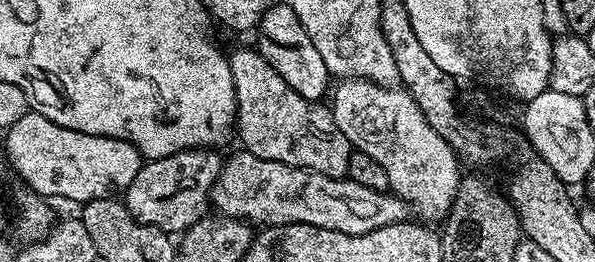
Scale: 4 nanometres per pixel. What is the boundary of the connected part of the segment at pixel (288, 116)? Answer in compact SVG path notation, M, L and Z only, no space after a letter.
M258 49L251 50L235 50L230 51L229 61L231 63L231 75L233 76L233 84L235 85L235 130L237 138L243 141L242 149L253 156L261 156L261 160L277 160L281 164L289 164L297 168L305 168L313 172L321 172L330 178L341 178L346 175L349 168L349 156L353 149L351 141L345 136L345 132L341 132L341 128L337 128L335 118L331 115L330 109L322 101L310 102L305 96L301 96L297 92L293 92L293 88L289 88L289 84L285 84L285 80L281 80L281 76L277 76L277 72L270 64L259 55Z

